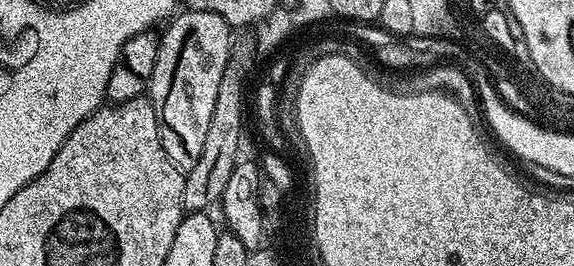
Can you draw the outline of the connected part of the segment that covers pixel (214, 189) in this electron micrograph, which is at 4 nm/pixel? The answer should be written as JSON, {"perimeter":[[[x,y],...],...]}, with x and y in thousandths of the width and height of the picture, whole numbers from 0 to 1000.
{"perimeter":[[[402,188],[397,229],[390,244],[390,289],[383,289],[383,350],[376,350],[376,410],[369,410],[369,455],[362,455],[362,504],[355,511],[355,560],[348,575],[348,605],[322,647],[319,797],[359,793],[378,767],[390,726],[390,695],[397,695],[397,665],[404,665],[404,635],[418,609],[415,564],[422,553],[422,308],[436,282],[443,252],[443,207],[436,192]]]}

